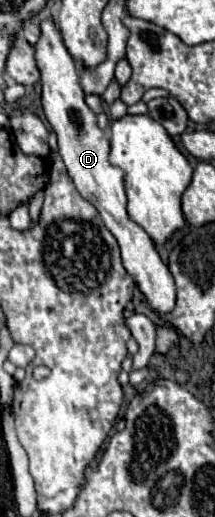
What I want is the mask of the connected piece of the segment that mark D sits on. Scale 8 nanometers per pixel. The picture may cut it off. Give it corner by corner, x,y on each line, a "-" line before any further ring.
53,21
41,23
41,37
39,37
39,43
35,45
35,59
37,59
37,67
41,71
41,87
43,87
41,103
43,103
47,121
57,135
59,155
61,155
77,191
81,193
83,199
93,203
93,207
99,211
105,227
117,239
121,257
123,257
123,267
135,279
137,287
141,289
143,297
147,299
147,307
155,315
171,313
175,307
173,275
169,273
167,265
161,261
149,235
127,217
123,171
109,163
109,141
105,137
105,131
99,129
99,125
97,125
97,115
83,101
85,93
79,85
75,61
69,55
69,51
65,49
63,41
59,39
59,33
57,33

